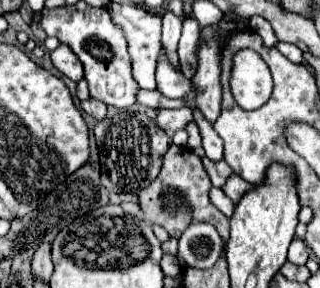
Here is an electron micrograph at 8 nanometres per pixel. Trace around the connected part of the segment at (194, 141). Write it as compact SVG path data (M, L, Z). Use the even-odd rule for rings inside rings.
M191 121L191 123L185 127L185 131L189 133L187 149L189 149L189 151L193 151L193 153L195 153L195 155L199 155L199 157L205 157L205 151L203 151L203 147L201 147L201 133L199 133L197 123L195 123L195 121Z

